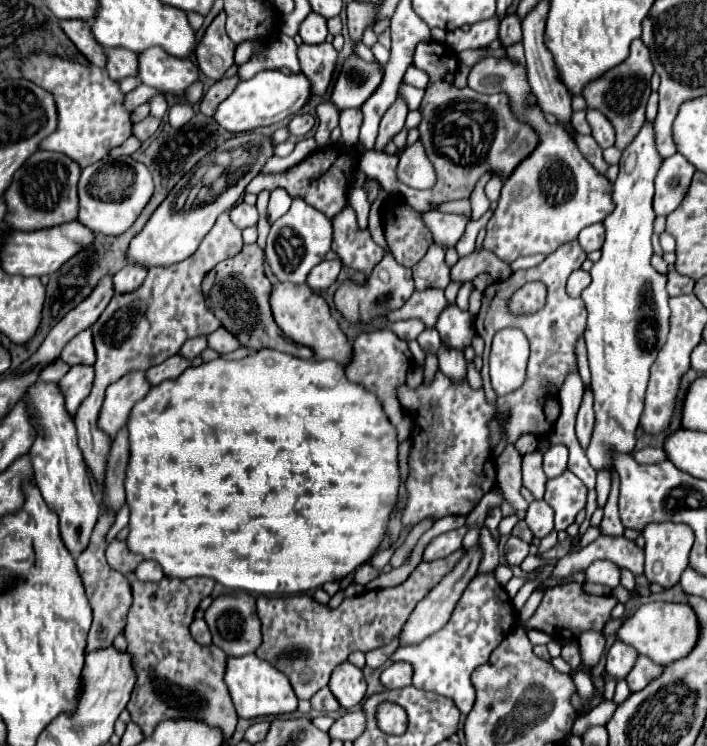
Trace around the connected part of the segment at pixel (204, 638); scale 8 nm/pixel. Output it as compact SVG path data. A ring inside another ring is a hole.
M194 620L190 626L190 632L198 644L210 644L210 630L204 620Z

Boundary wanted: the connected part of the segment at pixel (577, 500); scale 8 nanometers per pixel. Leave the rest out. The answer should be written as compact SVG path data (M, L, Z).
M566 470L558 478L546 482L544 500L554 510L554 528L557 531L566 530L586 504L586 486L578 476Z

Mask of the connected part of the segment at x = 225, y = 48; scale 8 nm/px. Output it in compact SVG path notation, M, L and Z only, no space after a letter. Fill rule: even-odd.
M222 10L206 28L196 48L196 58L202 74L212 80L220 80L234 64L234 50L236 44L226 34L226 14Z

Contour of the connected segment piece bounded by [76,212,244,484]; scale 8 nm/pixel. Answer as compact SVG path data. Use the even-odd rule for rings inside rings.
M228 212L220 214L216 226L204 236L196 254L172 266L148 268L144 284L134 292L114 296L106 306L106 310L100 314L100 318L92 324L96 348L94 362L96 376L88 398L84 398L84 402L76 412L76 430L78 430L78 446L84 454L88 468L94 472L98 484L102 484L106 456L110 452L110 438L96 428L98 412L104 400L104 390L132 370L148 370L150 366L162 364L166 358L176 354L188 338L208 336L220 328L220 322L212 318L212 314L204 304L202 278L218 262L236 256L242 250L242 246L244 242L240 230L232 224Z

